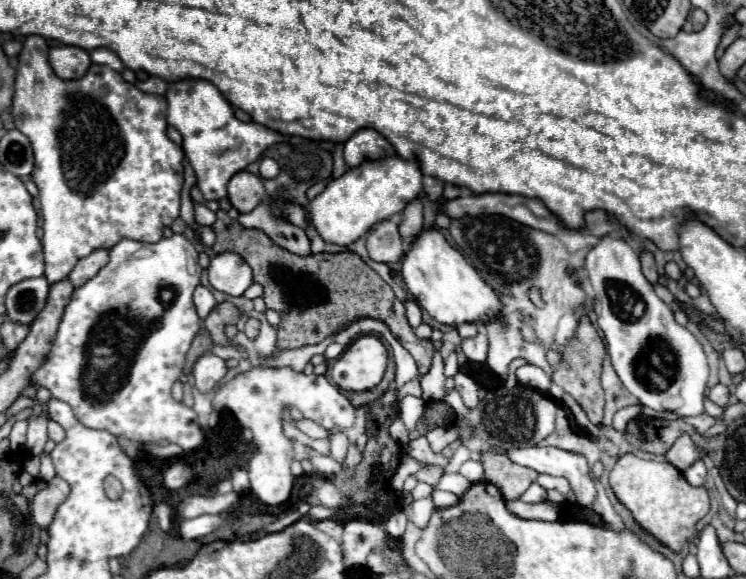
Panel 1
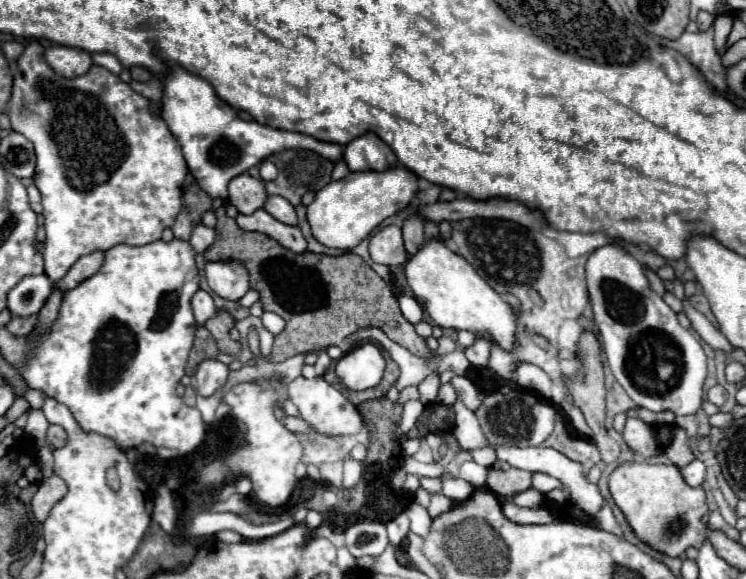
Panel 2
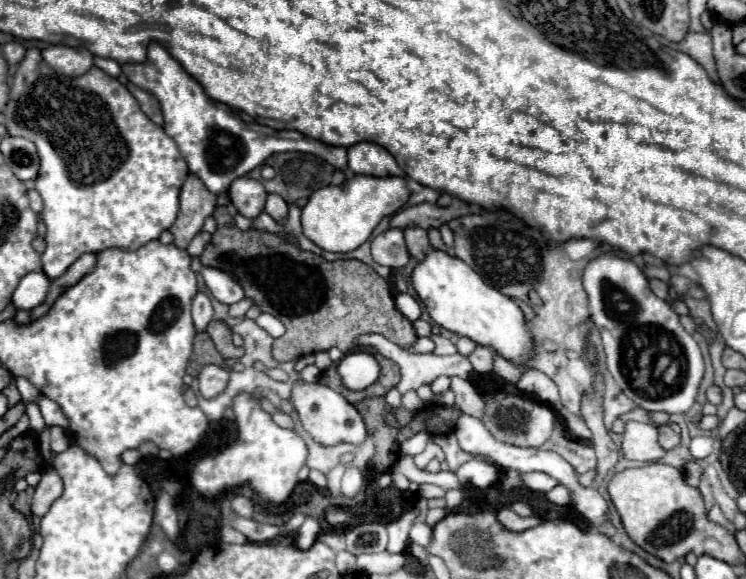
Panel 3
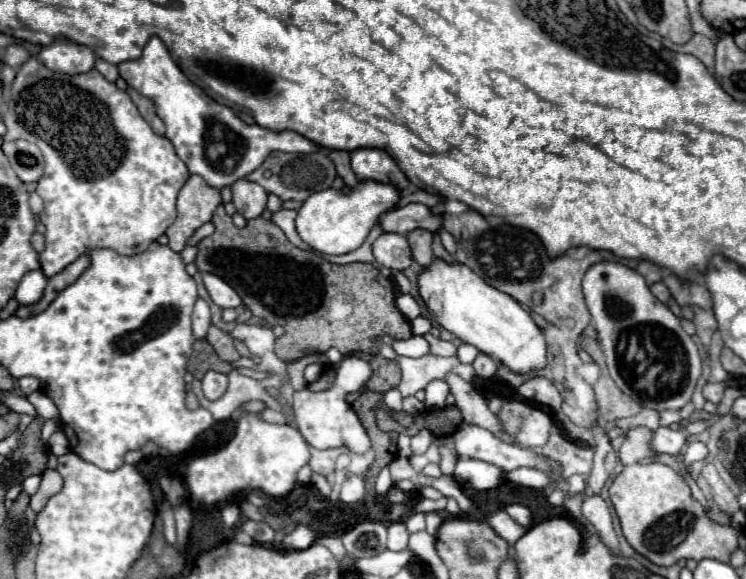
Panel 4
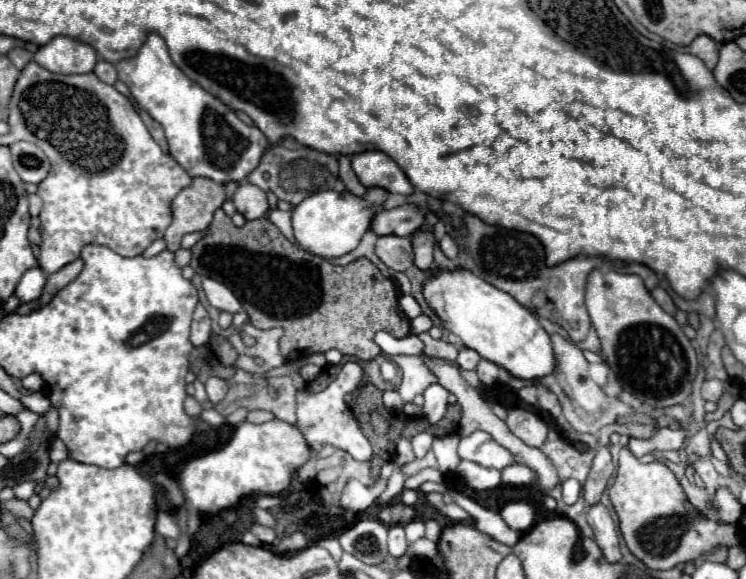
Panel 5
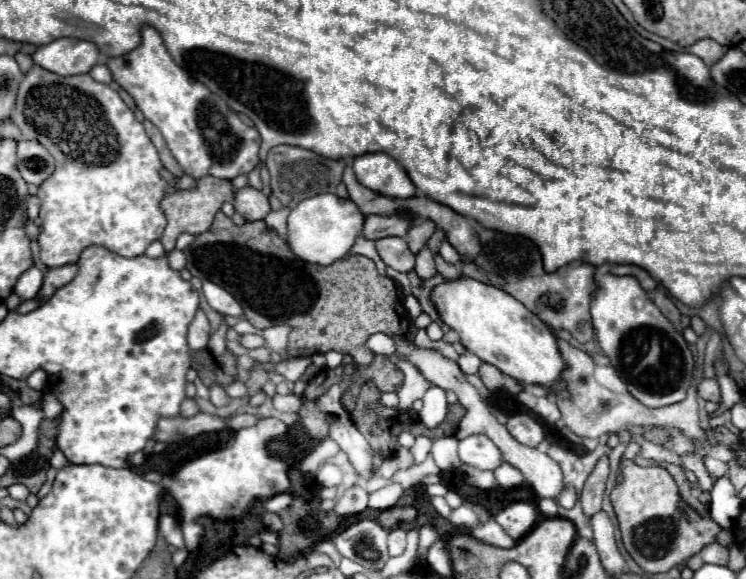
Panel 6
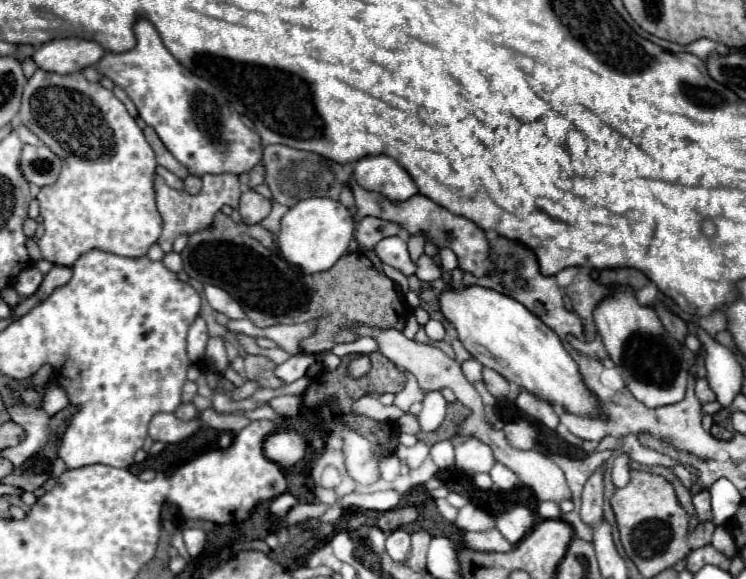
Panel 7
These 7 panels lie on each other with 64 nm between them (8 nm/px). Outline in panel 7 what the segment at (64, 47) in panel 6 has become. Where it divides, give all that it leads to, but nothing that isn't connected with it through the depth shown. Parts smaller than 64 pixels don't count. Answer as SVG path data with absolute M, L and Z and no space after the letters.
M60 38L42 44L32 60L38 68L56 74L74 74L88 66L94 66L104 56L100 44L82 38Z

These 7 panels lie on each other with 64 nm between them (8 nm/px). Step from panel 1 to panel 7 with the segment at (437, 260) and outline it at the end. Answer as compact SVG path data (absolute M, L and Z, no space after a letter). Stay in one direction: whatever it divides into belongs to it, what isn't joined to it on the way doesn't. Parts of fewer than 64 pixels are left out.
M466 286L460 290L446 288L440 294L440 310L456 328L464 348L478 362L572 414L596 414L596 398L588 392L584 380L580 380L576 362L564 350L562 340L520 302L482 286Z

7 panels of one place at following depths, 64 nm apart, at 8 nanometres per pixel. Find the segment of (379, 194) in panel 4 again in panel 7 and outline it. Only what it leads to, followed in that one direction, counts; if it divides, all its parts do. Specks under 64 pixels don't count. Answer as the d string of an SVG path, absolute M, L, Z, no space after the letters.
M308 198L300 200L282 218L282 230L276 236L276 242L280 244L280 254L290 264L304 268L304 272L322 272L332 268L338 262L338 258L346 254L348 244L354 238L354 226L356 220L352 212L338 200Z

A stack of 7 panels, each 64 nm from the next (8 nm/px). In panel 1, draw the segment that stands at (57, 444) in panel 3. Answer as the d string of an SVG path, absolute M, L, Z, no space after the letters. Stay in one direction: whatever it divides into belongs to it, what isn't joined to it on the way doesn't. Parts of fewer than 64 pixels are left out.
M46 412L46 418L48 418L48 438L54 440L54 442L60 442L60 440L64 438L64 428L62 428L58 422L54 422L54 420L48 416L48 412Z

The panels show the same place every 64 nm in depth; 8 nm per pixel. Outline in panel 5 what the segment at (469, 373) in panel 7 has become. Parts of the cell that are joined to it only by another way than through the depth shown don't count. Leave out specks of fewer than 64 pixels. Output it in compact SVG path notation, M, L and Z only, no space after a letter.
M462 348L460 354L458 354L458 358L456 358L456 362L462 368L466 368L466 370L474 370L476 364L478 364L478 360L480 360L480 354L476 350L472 350L472 348Z

